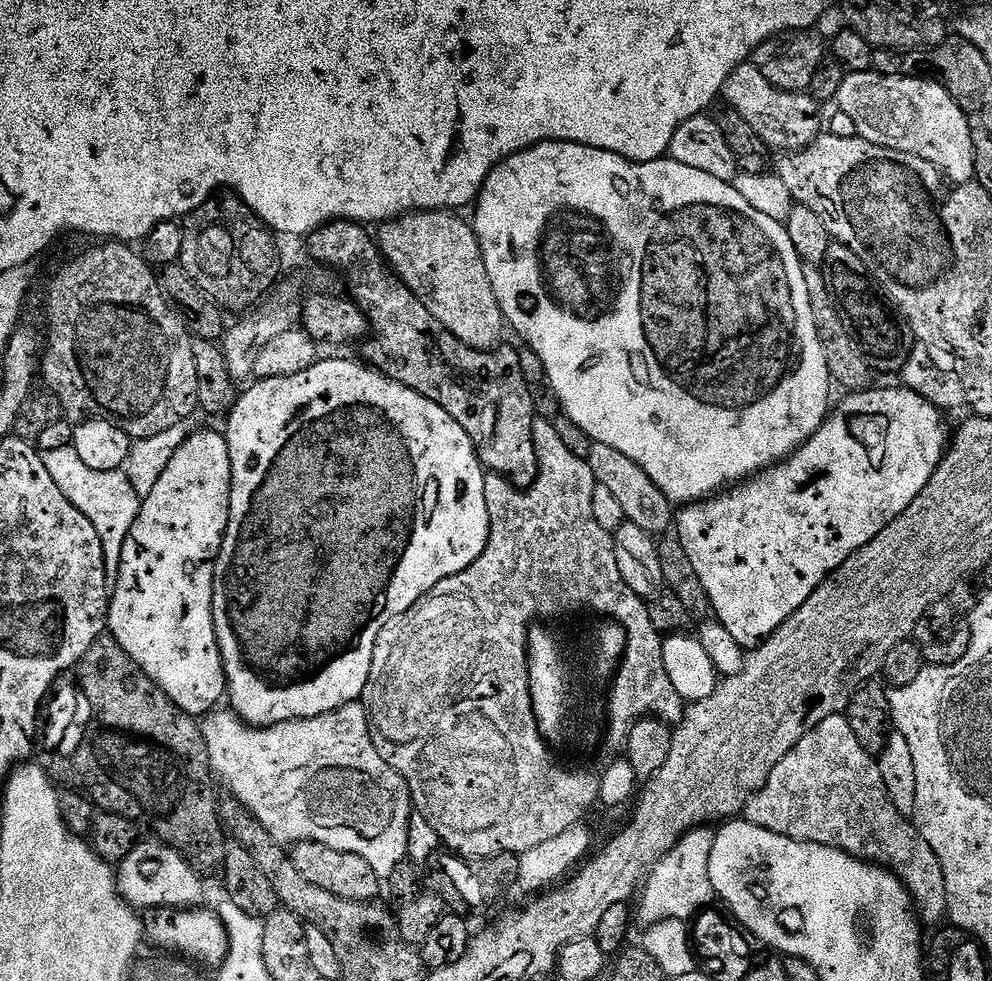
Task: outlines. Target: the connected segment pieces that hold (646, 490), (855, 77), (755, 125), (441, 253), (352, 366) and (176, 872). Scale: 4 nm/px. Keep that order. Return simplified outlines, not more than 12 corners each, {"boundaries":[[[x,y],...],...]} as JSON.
{"boundaries":[[[592,444],[595,483],[649,534],[669,531],[673,505],[626,454]],[[850,72],[839,111],[863,143],[972,172],[966,114],[919,75]],[[751,62],[723,99],[777,152],[822,132],[807,91],[775,88]],[[452,210],[379,225],[378,247],[447,332],[488,350],[506,328],[484,260],[460,268]],[[367,363],[255,381],[288,436],[226,522],[226,700],[268,728],[355,704],[447,576],[485,469]],[[140,842],[115,869],[135,910],[201,903],[202,876],[175,848]]]}

